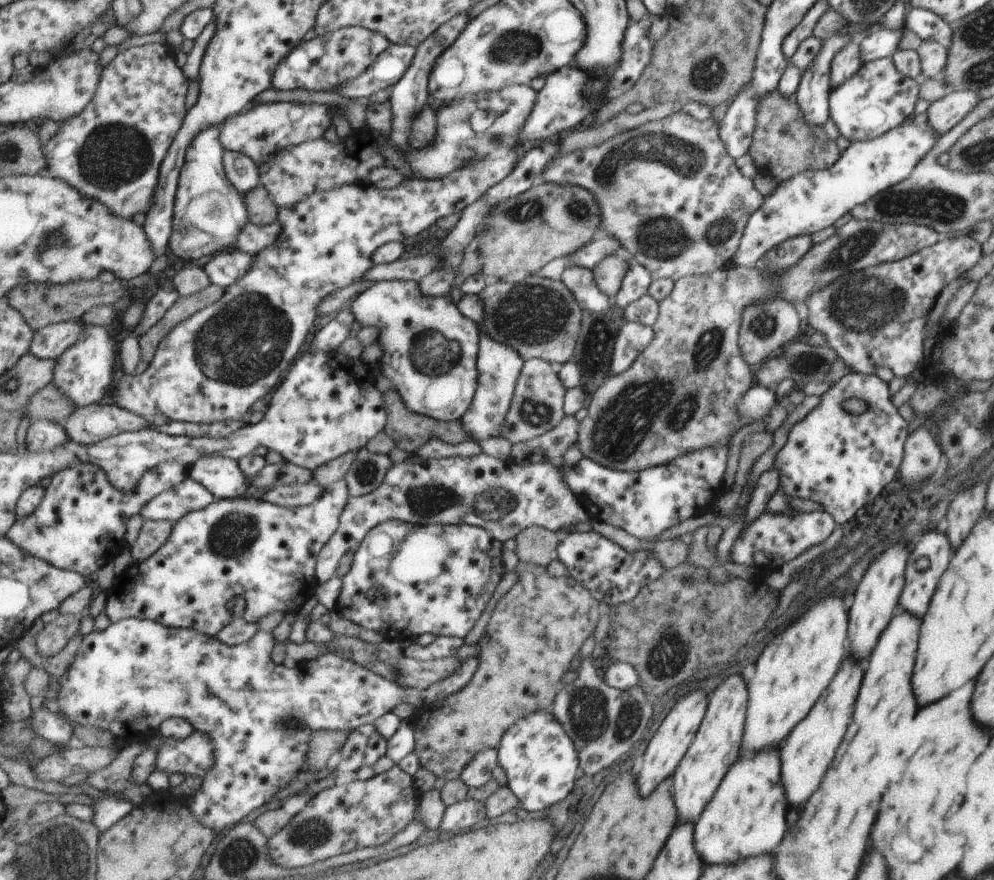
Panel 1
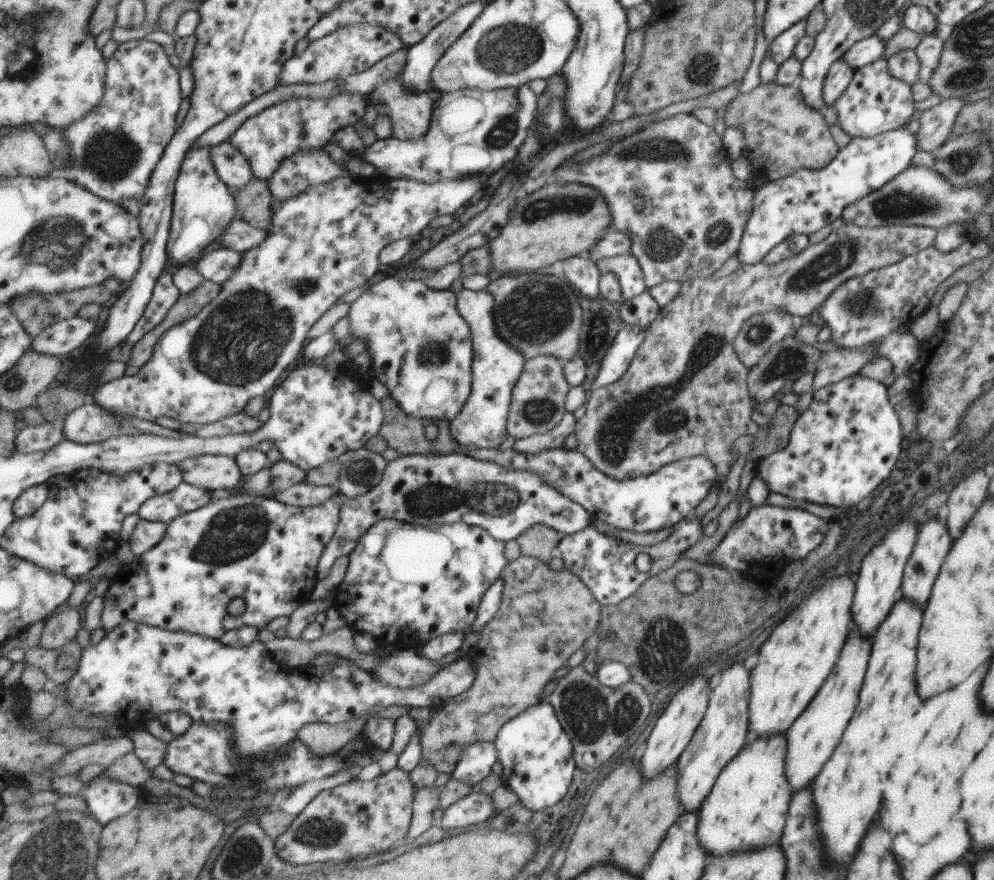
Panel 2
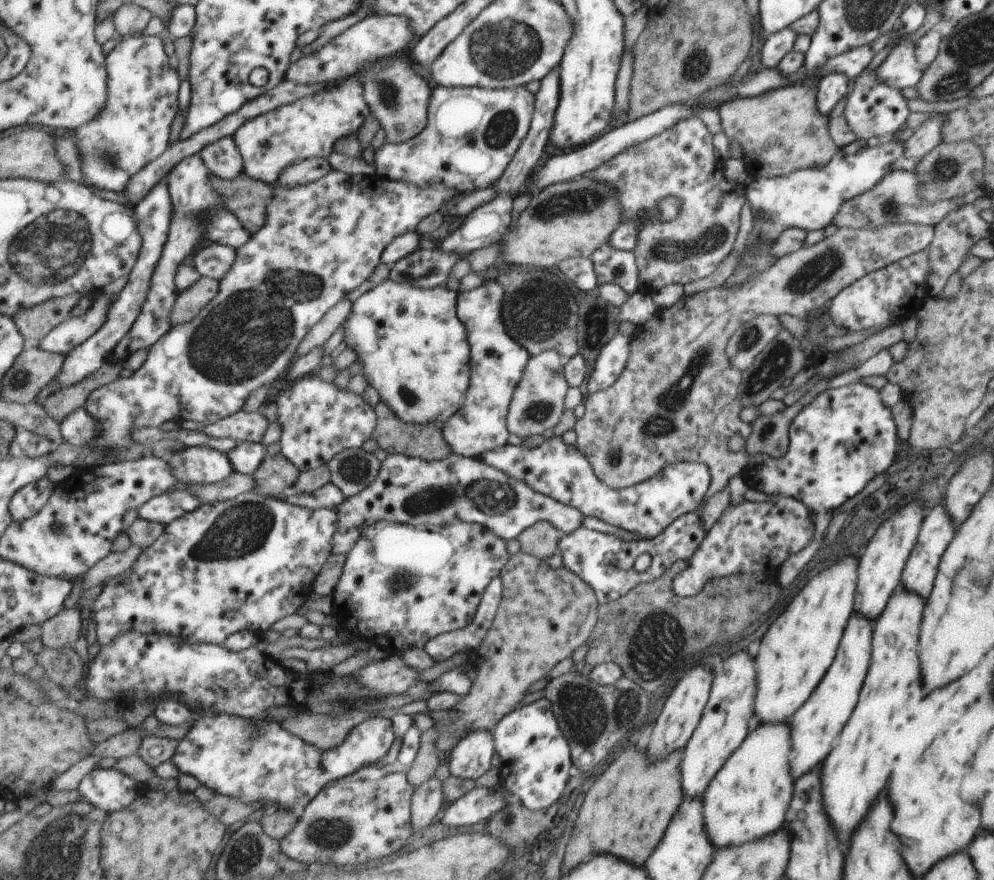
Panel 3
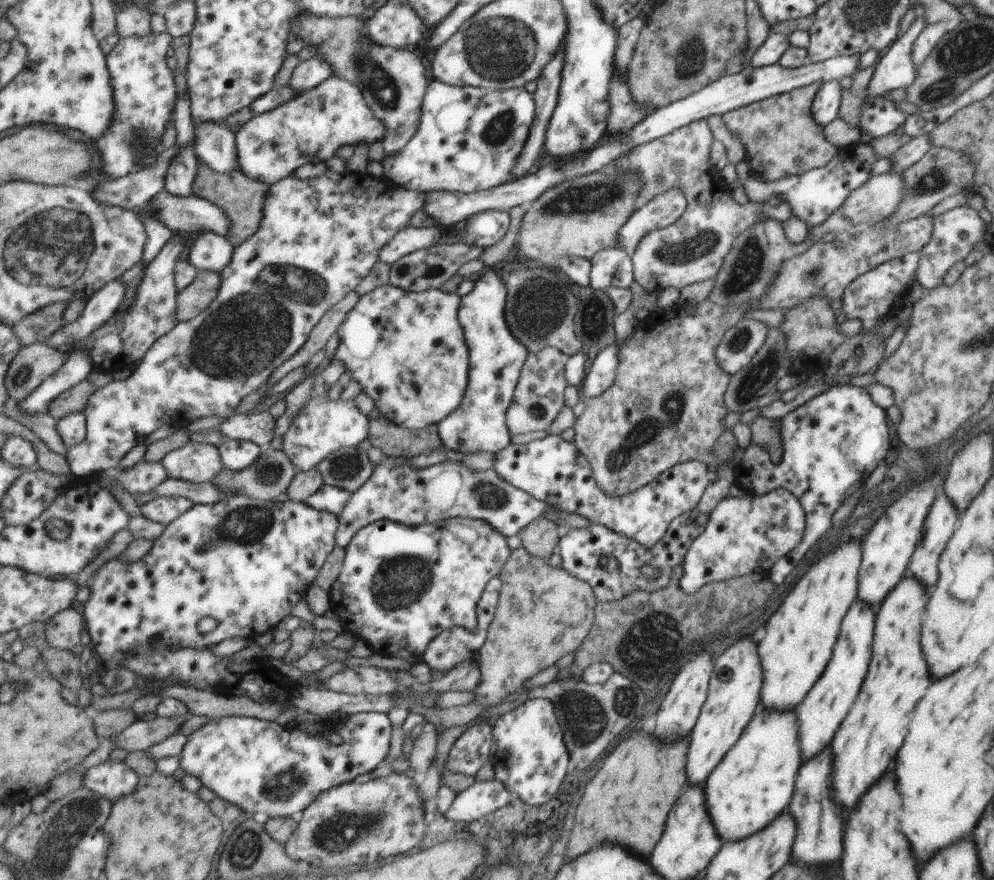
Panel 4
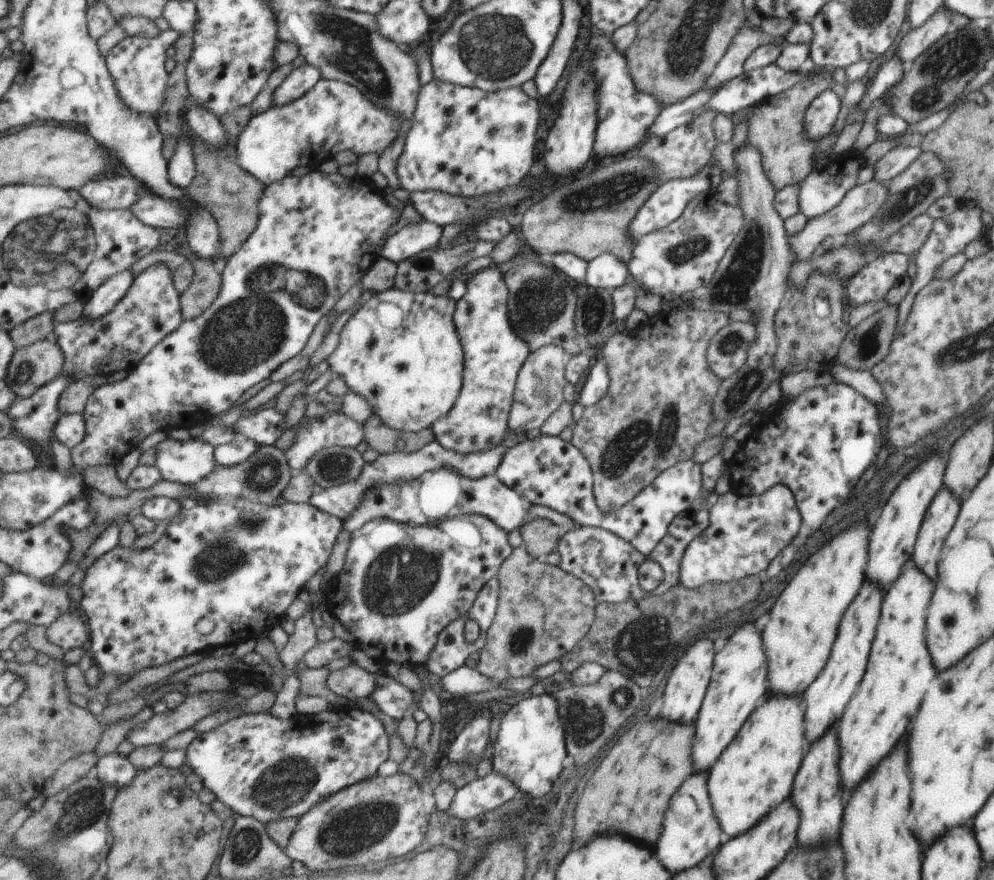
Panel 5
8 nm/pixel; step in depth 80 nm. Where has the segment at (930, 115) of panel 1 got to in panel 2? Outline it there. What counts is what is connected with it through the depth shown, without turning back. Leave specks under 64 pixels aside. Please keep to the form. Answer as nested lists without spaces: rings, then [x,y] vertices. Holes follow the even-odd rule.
[[[943,99],[937,105],[921,112],[918,119],[919,130],[915,136],[919,138],[917,150],[934,152],[950,136],[950,130],[956,112],[964,105],[963,99]]]

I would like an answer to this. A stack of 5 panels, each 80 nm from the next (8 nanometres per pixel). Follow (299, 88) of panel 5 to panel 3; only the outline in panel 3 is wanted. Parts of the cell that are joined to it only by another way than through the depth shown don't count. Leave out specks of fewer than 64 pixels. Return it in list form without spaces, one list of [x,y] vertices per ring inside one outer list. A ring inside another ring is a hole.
[[[371,15],[349,27],[343,34],[335,37],[319,51],[302,55],[288,68],[286,78],[300,85],[329,84],[339,79],[358,74],[365,61],[374,61],[379,57],[389,57],[397,52],[411,48],[417,42],[416,32],[412,29],[412,20],[403,15]]]

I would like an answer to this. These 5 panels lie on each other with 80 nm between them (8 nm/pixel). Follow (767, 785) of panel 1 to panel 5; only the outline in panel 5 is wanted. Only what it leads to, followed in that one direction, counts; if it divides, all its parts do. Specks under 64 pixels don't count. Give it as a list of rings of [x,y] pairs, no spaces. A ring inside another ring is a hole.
[[[771,696],[744,721],[741,736],[737,736],[729,748],[724,748],[721,760],[716,760],[717,764],[713,763],[707,771],[710,802],[717,804],[721,830],[731,838],[751,828],[761,816],[789,796],[805,740],[801,696]]]

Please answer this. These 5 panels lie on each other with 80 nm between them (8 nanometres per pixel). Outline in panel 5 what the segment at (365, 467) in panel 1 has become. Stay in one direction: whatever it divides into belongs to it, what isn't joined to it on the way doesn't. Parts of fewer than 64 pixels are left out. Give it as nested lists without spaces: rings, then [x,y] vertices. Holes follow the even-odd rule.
[[[332,446],[314,454],[303,471],[313,477],[317,490],[325,490],[356,479],[366,464],[357,448]]]

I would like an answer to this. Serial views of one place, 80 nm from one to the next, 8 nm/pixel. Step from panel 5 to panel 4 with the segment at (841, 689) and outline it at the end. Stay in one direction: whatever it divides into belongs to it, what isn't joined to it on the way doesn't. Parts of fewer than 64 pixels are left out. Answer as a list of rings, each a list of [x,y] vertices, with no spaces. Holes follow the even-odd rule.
[[[861,600],[853,604],[853,612],[845,616],[845,628],[841,628],[841,644],[837,644],[837,652],[833,652],[833,664],[829,664],[829,672],[817,680],[817,688],[809,692],[809,700],[795,708],[797,720],[801,720],[801,756],[803,760],[815,756],[825,744],[831,742],[839,722],[845,718],[851,702],[855,700],[859,686],[865,678],[869,656],[871,656],[871,634],[873,634],[873,620],[876,608]]]

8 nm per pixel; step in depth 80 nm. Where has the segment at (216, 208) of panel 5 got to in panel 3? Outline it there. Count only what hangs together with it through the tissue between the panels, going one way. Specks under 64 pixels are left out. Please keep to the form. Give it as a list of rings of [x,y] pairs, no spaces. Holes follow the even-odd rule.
[[[247,173],[234,179],[213,174],[210,183],[220,194],[222,206],[229,209],[250,233],[254,235],[264,227],[276,186],[258,181]]]

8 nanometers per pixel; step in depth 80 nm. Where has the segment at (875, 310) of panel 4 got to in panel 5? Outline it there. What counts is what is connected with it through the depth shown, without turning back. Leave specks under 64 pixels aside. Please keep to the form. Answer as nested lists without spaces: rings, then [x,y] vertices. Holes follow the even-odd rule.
[[[883,253],[863,265],[848,280],[848,295],[851,308],[863,302],[881,300],[893,286],[897,274],[907,268],[907,255]]]

